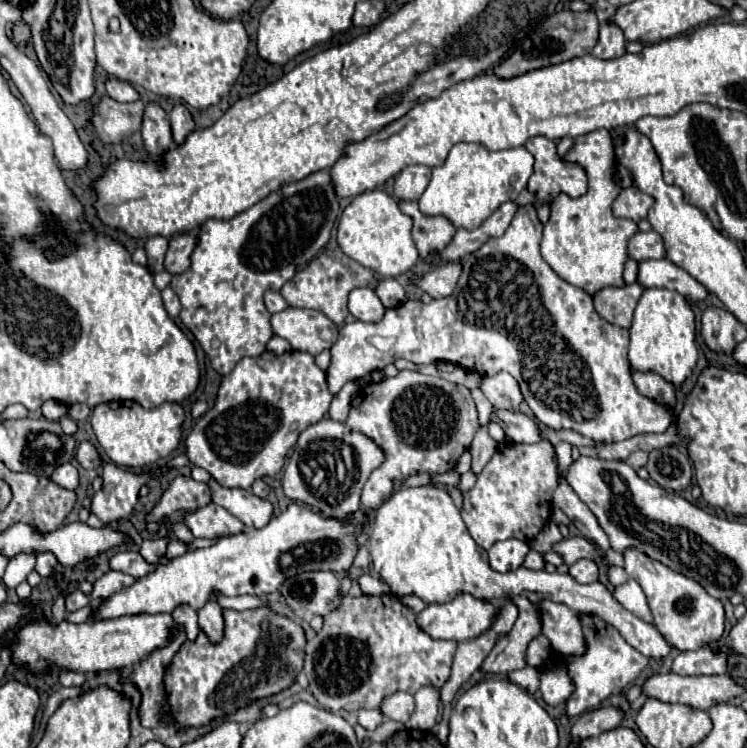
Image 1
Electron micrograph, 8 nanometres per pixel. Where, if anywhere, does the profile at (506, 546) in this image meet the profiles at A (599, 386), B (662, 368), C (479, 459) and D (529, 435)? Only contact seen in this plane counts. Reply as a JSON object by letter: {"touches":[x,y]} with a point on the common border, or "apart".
{"A":"apart","B":"apart","C":"apart","D":"apart"}

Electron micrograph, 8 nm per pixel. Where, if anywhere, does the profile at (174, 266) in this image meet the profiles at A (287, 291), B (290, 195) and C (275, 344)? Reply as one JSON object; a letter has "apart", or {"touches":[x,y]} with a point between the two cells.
{"A":"apart","B":{"touches":[189,256]},"C":"apart"}

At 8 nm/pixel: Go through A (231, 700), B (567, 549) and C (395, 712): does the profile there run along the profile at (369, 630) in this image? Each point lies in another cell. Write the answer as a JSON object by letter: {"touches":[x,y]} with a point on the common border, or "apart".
{"A":{"touches":[304,653]},"B":"apart","C":{"touches":[392,694]}}

